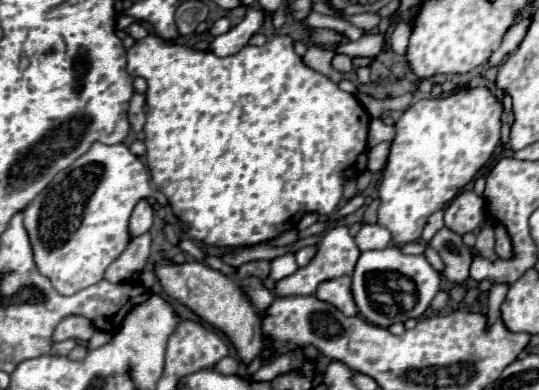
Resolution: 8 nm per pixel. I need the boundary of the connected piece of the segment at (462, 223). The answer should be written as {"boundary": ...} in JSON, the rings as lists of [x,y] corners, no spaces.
{"boundary":[[[461,191],[455,201],[445,207],[445,225],[463,235],[479,227],[481,217],[485,213],[485,201],[473,191]]]}

